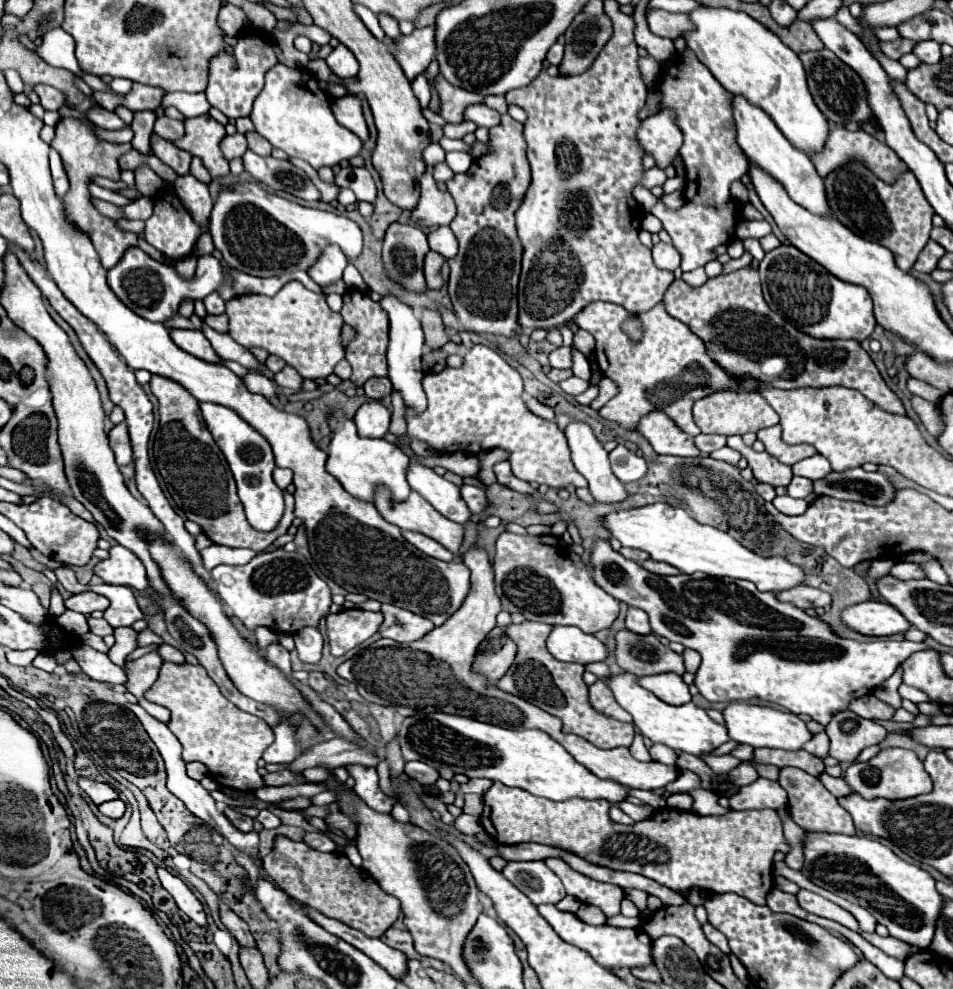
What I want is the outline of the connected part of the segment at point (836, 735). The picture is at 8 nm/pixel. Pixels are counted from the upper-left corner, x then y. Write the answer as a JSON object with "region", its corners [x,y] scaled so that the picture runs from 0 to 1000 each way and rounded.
{"region":[[[895,719],[878,721],[866,739],[872,747],[870,763],[880,771],[895,771],[908,755],[924,751],[931,743],[930,737],[919,729],[906,727]]]}

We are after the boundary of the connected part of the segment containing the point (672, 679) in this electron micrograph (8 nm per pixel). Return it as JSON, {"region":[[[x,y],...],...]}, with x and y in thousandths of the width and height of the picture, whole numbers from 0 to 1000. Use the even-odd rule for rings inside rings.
{"region":[[[706,680],[683,683],[683,685],[673,685],[671,691],[702,713],[717,713],[725,709],[723,695],[715,683],[706,683]]]}

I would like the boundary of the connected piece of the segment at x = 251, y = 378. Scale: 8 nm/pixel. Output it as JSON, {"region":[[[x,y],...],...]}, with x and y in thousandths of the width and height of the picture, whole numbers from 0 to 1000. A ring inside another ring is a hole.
{"region":[[[261,377],[261,379],[255,381],[255,385],[259,387],[259,393],[261,393],[261,395],[274,397],[274,399],[278,399],[280,403],[291,401],[291,397],[295,395],[295,391],[293,391],[289,385],[284,385],[282,381],[278,381],[278,379],[274,379],[274,377]]]}

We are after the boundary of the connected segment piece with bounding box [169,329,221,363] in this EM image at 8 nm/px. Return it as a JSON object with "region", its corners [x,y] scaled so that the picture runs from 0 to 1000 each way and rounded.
{"region":[[[177,333],[177,339],[184,345],[184,349],[190,351],[192,355],[196,355],[213,365],[221,365],[221,367],[232,365],[228,361],[228,357],[224,355],[221,347],[217,345],[217,341],[209,333]]]}

